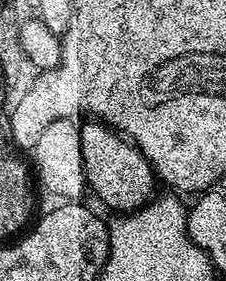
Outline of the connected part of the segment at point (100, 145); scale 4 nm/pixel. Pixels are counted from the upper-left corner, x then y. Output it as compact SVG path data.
M98 120L86 121L80 125L79 139L83 172L88 189L116 213L132 213L146 206L156 193L157 179L154 170L141 151L118 131Z

